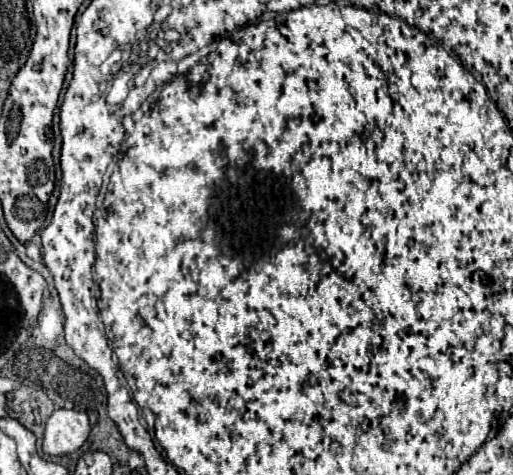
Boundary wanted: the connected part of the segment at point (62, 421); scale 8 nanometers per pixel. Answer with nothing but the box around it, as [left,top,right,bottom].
[42,408,90,456]

